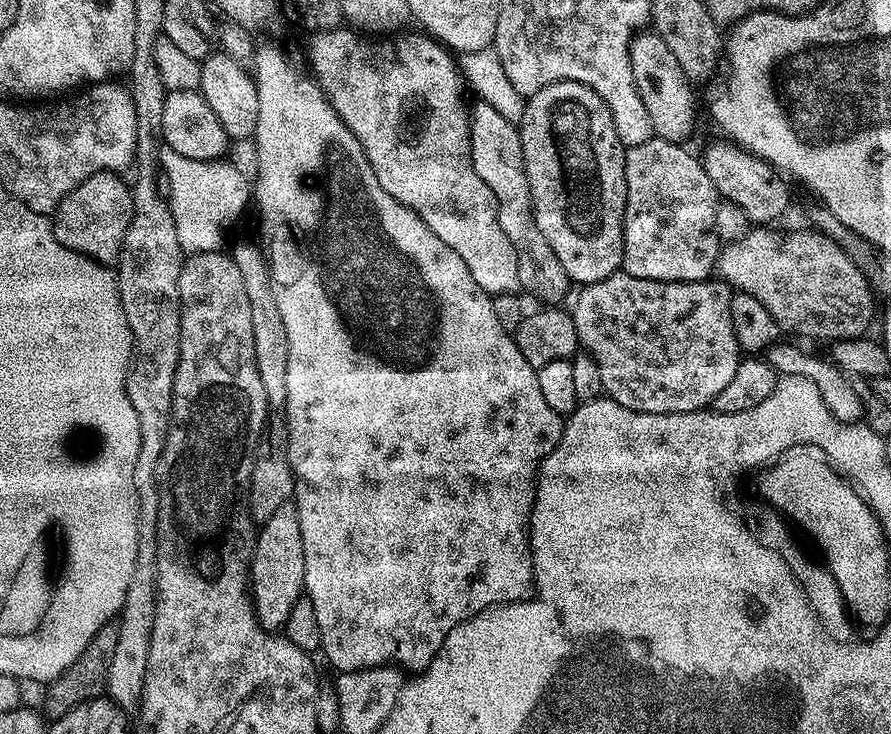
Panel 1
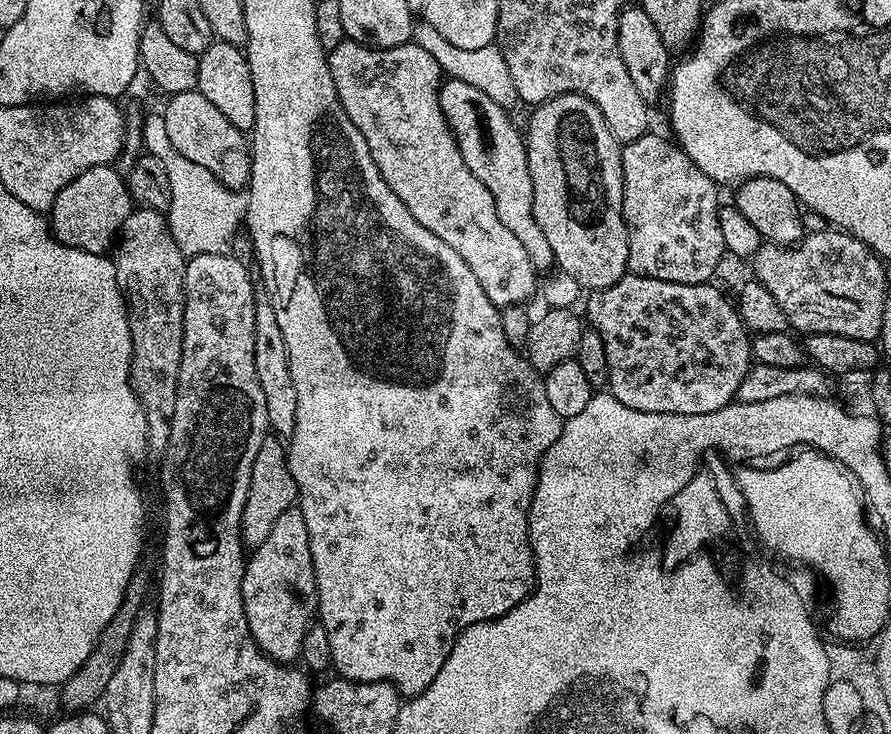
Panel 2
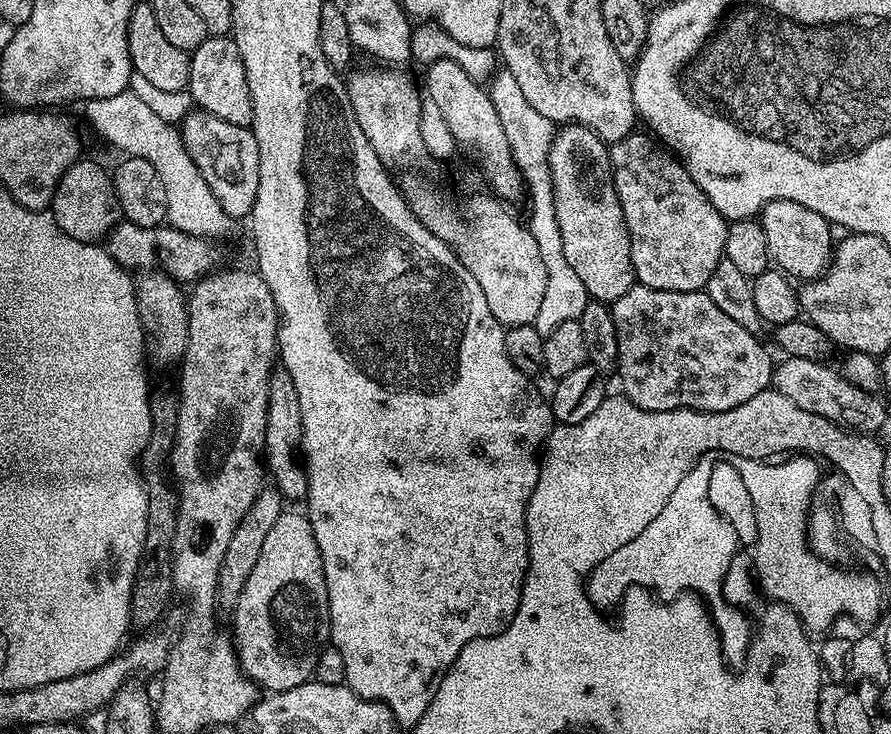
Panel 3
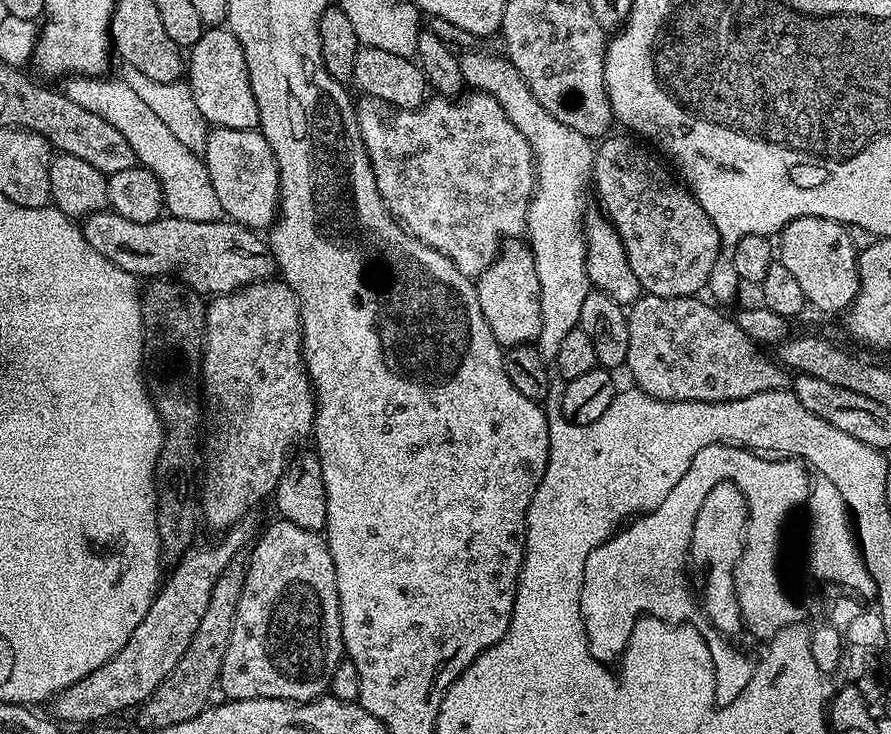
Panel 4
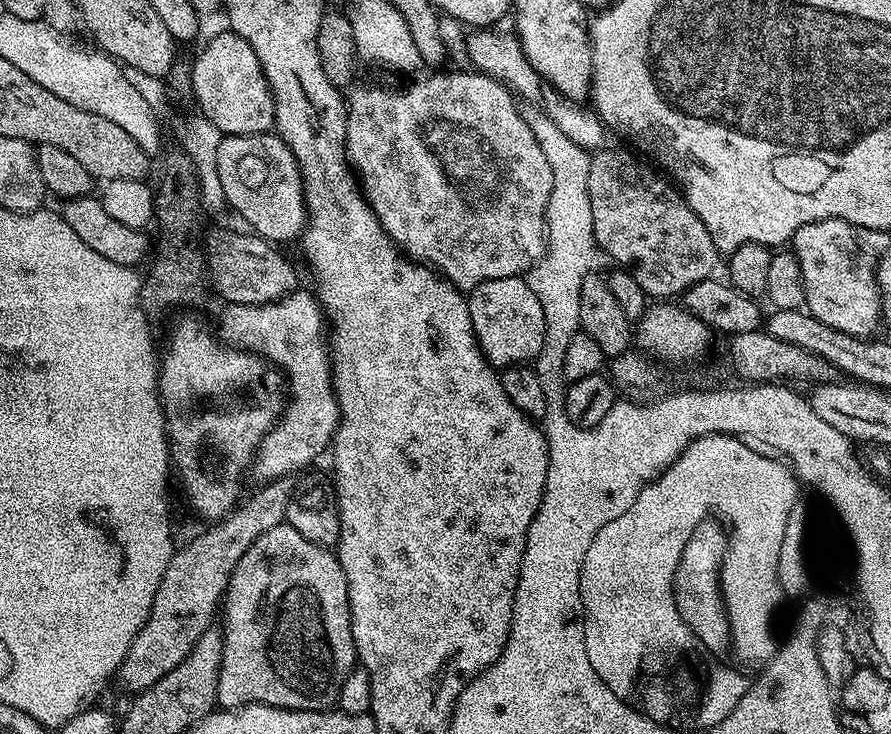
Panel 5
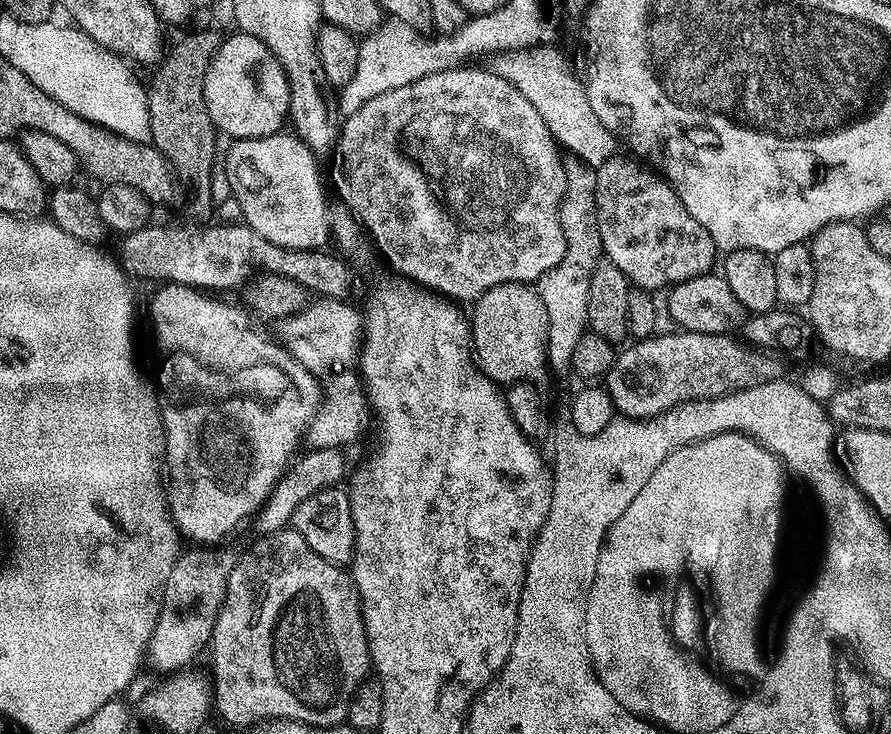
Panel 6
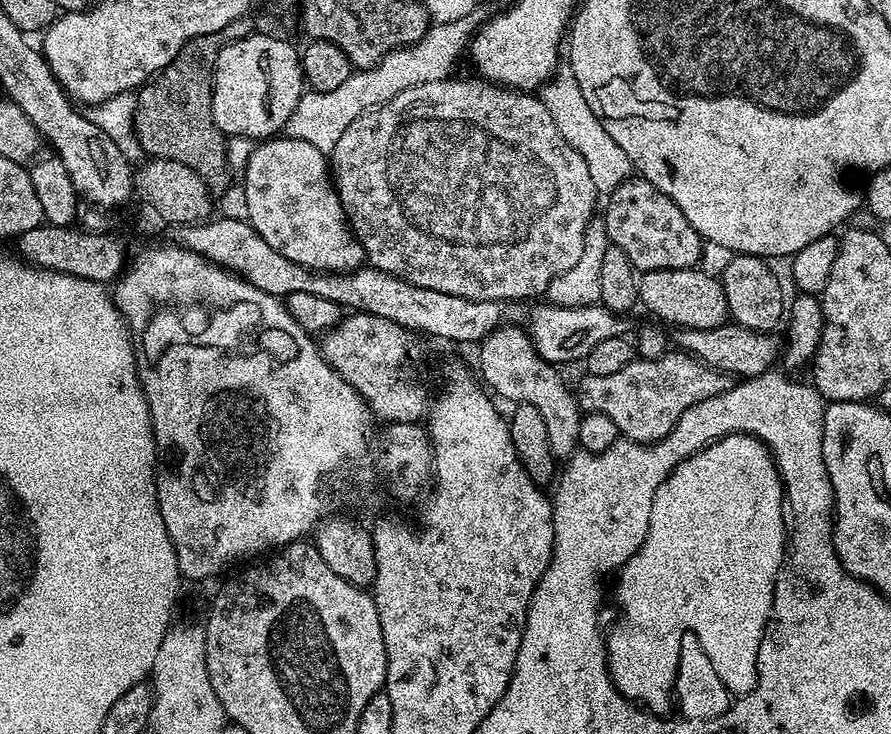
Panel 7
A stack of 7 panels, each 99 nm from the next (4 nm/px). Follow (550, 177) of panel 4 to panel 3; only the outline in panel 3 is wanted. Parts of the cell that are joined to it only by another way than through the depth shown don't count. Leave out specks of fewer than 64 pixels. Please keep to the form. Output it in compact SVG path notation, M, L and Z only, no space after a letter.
M507 70L497 71L487 89L488 97L494 102L494 111L502 121L502 130L506 130L506 142L510 142L510 150L520 168L520 175L524 178L527 195L532 195L532 217L526 220L526 226L534 234L534 242L538 242L538 250L542 253L542 262L546 266L546 295L542 298L542 307L538 309L535 326L538 334L545 337L558 330L562 322L579 320L590 299L586 286L582 286L582 278L574 274L570 262L566 262L566 254L562 254L562 234L558 234L548 165L554 125L552 121L542 118L542 114L538 114L538 110L534 110L530 102L526 102L522 90L518 90L514 74Z

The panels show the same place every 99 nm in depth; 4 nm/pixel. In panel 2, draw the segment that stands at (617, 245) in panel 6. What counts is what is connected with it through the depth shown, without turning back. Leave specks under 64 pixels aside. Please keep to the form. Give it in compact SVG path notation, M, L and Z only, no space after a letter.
M645 134L639 136L637 140L627 141L621 147L622 154L622 178L624 179L624 224L628 227L628 272L634 276L649 276L650 278L662 278L666 282L682 282L683 284L707 284L713 279L716 267L720 264L720 259L725 259L724 243L722 242L722 230L718 226L718 214L722 207L722 201L716 191L718 185L715 180L711 180L690 158L684 153L679 144L673 142L667 135L652 136Z

